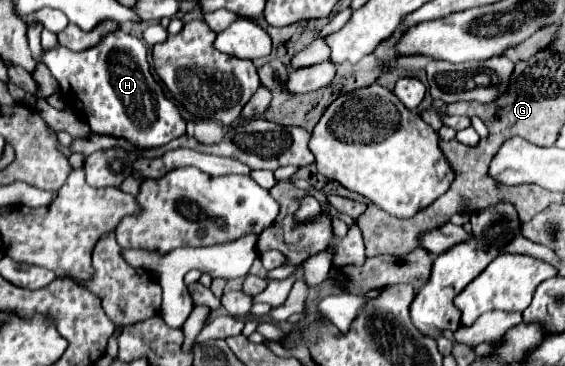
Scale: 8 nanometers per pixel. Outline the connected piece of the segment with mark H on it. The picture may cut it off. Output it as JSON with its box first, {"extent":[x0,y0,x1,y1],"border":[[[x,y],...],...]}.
{"extent":[44,30,186,150],"border":[[[114,30],[104,42],[82,52],[72,52],[66,46],[44,52],[44,64],[58,80],[60,98],[74,112],[84,112],[94,134],[126,138],[136,148],[146,150],[160,148],[186,134],[184,118],[152,78],[146,56],[146,46],[136,36]]]}

